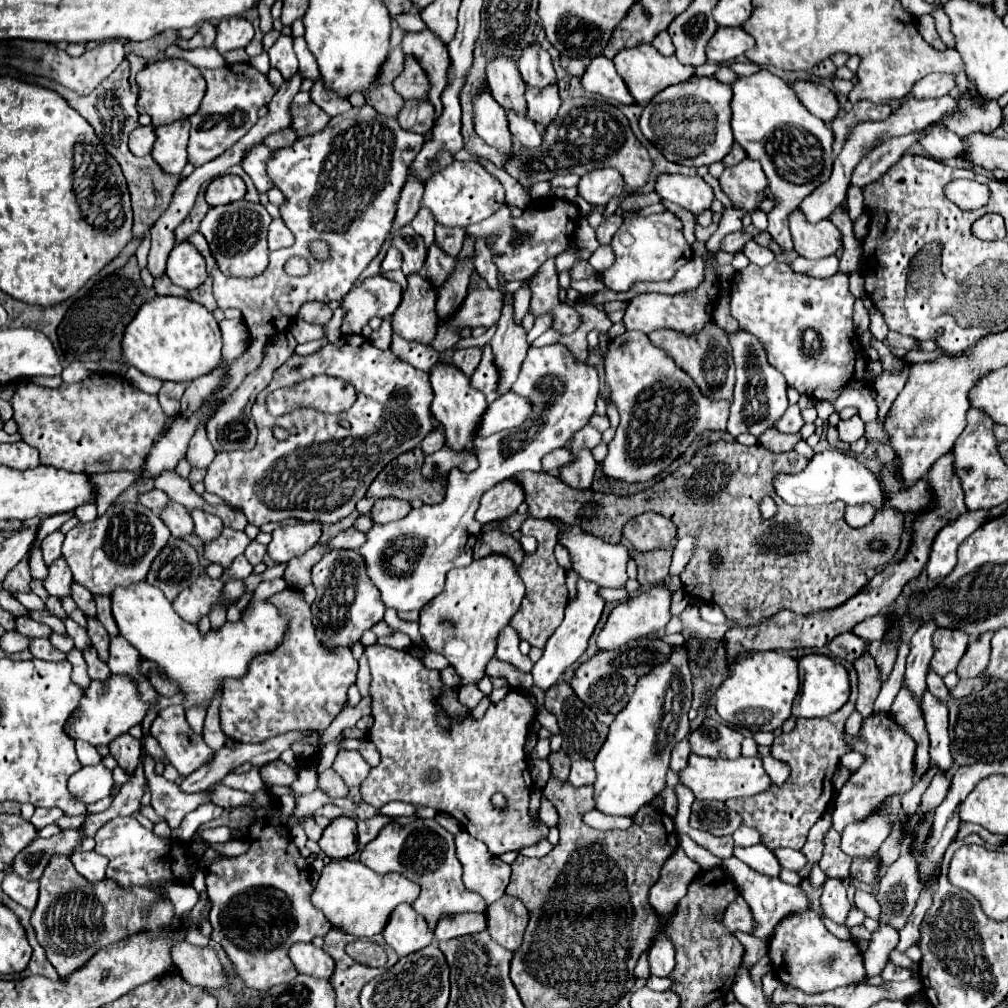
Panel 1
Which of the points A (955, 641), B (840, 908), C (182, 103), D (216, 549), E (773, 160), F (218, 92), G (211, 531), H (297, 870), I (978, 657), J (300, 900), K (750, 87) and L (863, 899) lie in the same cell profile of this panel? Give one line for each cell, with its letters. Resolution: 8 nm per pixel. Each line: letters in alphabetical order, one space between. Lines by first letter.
A
B
C
D
E K
F
G
H J
I
L

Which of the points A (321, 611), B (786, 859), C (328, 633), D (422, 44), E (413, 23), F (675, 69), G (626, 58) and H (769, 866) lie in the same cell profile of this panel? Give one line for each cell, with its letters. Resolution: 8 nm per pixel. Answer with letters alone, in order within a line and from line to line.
A C
B
D
E
F G
H

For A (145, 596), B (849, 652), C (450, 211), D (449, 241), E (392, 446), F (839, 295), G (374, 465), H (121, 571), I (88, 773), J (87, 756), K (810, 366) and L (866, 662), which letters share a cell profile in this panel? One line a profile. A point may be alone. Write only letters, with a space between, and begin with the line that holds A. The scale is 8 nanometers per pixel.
A
B
C
D
E G
F K
H
I
J
L

